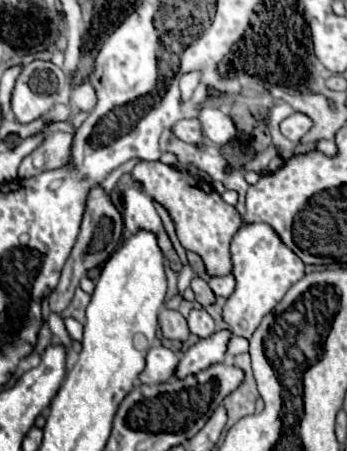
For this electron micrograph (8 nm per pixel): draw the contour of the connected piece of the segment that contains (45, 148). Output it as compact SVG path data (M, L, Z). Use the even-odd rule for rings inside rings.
M55 132L49 134L27 156L19 166L19 178L31 178L43 170L57 170L59 166L67 166L71 162L71 142L73 134Z

